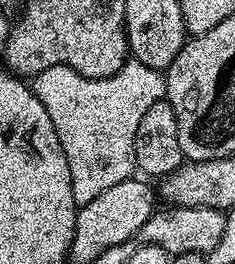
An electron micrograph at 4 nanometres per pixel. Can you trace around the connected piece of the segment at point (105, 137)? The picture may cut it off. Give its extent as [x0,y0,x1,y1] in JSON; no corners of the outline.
[32,59,166,206]

